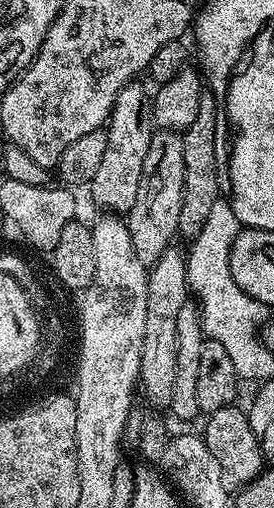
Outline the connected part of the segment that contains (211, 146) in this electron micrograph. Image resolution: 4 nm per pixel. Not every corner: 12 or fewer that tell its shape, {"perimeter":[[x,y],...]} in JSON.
{"perimeter":[[204,91],[182,130],[180,238],[201,235],[221,199],[215,97]]}

